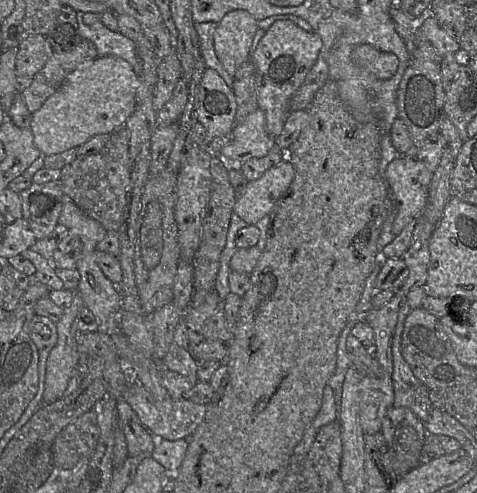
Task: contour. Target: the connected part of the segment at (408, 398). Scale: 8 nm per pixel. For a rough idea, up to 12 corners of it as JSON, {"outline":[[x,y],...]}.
{"outline":[[401,301],[392,340],[394,407],[409,408],[423,423],[432,406],[428,388],[401,352],[412,308]]}

